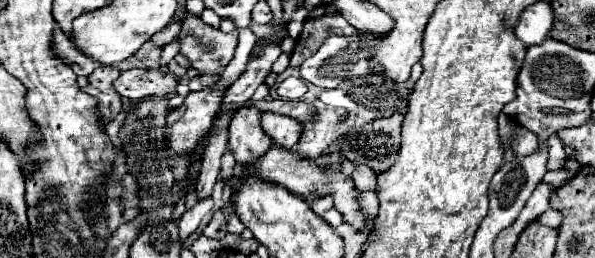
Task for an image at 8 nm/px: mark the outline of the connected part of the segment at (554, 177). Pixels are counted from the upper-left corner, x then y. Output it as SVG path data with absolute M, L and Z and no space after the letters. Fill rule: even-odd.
M561 167L556 171L548 171L543 177L543 182L551 184L554 189L557 189L557 186L563 185L567 180L573 177L572 174L569 174L565 168Z

